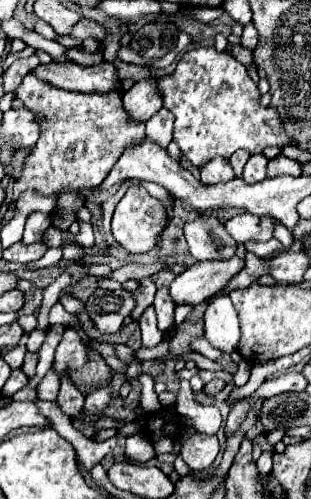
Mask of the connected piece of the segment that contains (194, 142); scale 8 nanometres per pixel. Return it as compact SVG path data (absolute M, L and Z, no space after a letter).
M214 48L190 50L180 58L176 70L170 76L162 76L156 80L156 88L164 100L164 108L170 110L176 118L172 140L196 168L202 168L214 156L226 158L226 144L230 144L230 156L240 148L248 150L250 154L260 154L268 146L292 144L292 140L288 140L288 136L284 134L278 112L274 108L260 106L260 92L250 80L246 66L240 64L230 52L218 52Z

